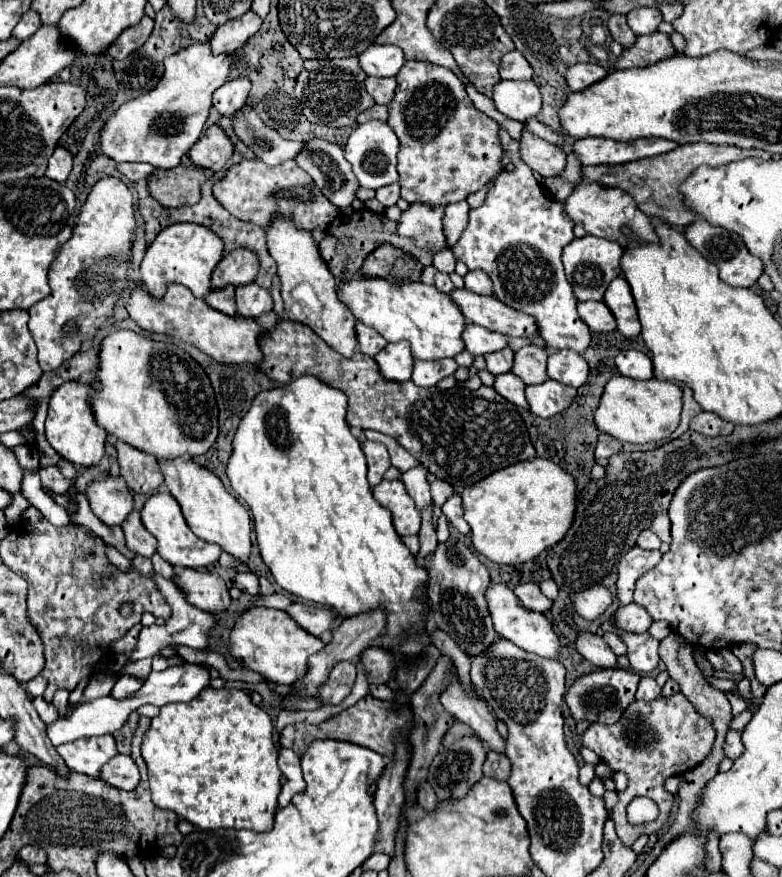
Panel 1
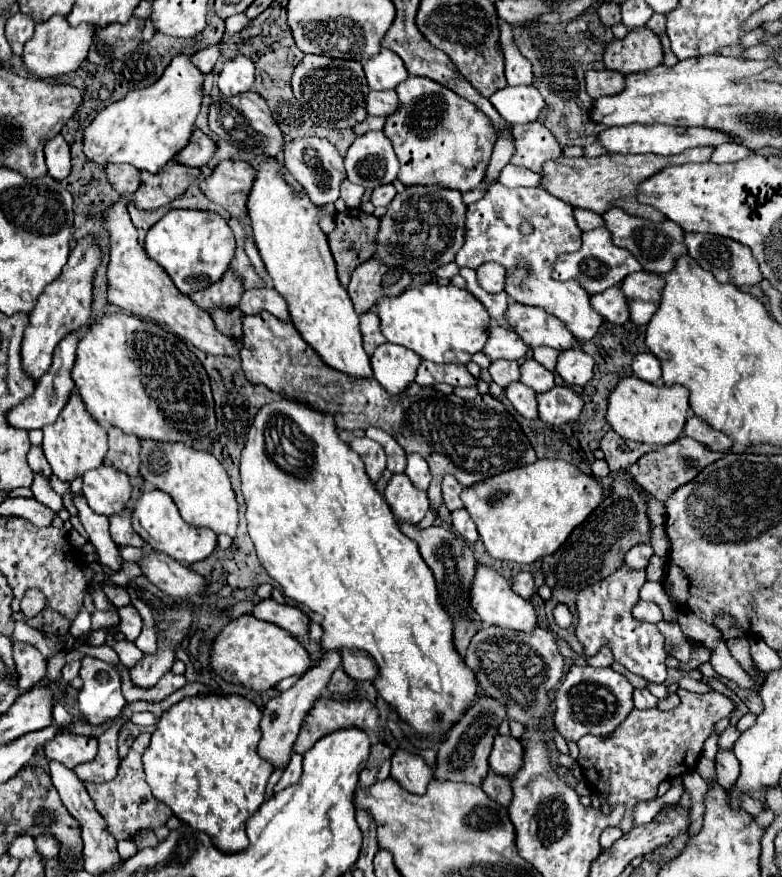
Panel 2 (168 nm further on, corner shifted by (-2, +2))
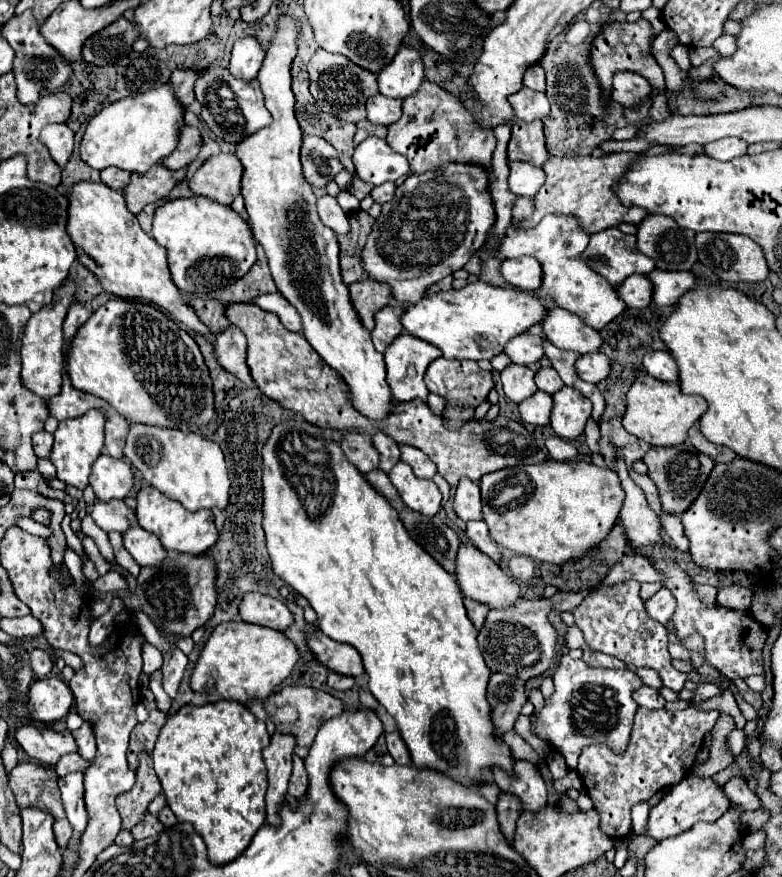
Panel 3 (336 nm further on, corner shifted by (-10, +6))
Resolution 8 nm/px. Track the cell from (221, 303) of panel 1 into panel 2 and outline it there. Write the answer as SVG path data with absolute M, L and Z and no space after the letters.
M217 308L217 312L211 312L211 318L215 320L217 330L221 330L227 336L241 338L241 334L243 334L243 328L241 328L243 312L239 308L229 308L229 312L221 312L221 308Z

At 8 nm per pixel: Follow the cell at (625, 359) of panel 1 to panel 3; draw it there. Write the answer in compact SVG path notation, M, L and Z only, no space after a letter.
M651 350L643 356L643 366L649 372L649 376L663 380L663 382L677 382L679 380L679 368L671 356L669 350Z

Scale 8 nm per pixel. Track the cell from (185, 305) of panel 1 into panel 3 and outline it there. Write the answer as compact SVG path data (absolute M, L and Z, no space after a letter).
M81 182L73 184L67 192L69 196L69 220L67 232L77 248L81 248L81 264L89 268L95 278L101 282L103 290L115 294L125 300L147 298L155 306L167 310L173 318L193 328L197 334L207 340L215 340L215 336L201 324L191 306L181 300L179 288L173 284L169 268L167 268L167 252L159 246L149 234L141 230L137 218L127 210L125 198L119 190L113 190L101 182Z

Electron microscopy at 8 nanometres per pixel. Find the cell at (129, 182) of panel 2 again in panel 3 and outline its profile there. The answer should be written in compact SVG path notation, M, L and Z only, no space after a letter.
M105 168L101 170L101 182L107 184L113 190L123 190L129 184L129 172L119 170L119 168Z

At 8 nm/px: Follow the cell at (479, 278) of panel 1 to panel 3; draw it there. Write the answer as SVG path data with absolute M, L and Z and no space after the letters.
M533 256L505 260L501 266L501 274L507 284L523 290L537 290L541 286L541 264Z

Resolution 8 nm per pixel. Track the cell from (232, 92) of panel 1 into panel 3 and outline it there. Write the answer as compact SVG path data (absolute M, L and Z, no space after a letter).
M251 36L239 38L231 50L229 70L237 78L253 80L261 68L263 58L265 58L265 50L261 48L261 44L255 38Z

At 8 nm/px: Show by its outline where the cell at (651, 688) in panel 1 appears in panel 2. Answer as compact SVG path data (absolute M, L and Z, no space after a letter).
M647 688L635 690L635 692L633 692L633 700L635 700L635 708L639 708L639 710L653 708L653 706L657 706L657 702L659 702Z

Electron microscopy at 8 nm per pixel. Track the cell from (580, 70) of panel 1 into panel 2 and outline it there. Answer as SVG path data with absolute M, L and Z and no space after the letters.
M589 70L585 72L585 88L589 96L609 96L623 90L623 74L615 70Z

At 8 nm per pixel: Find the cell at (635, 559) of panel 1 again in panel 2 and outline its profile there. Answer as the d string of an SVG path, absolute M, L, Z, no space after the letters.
M623 564L613 576L583 588L577 596L577 638L585 646L587 656L595 656L601 646L609 646L617 662L621 662L629 672L643 676L651 682L665 682L667 666L665 666L665 650L663 650L663 634L655 624L637 622L631 616L631 608L639 600L639 590L647 582L645 568L629 568Z

